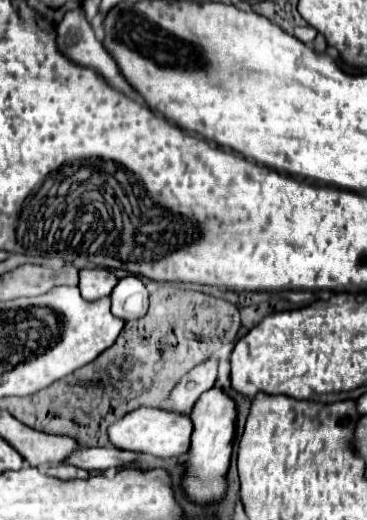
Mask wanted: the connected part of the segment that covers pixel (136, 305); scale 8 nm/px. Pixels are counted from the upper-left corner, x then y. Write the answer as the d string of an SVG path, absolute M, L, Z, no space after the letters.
M137 275L119 279L111 293L111 313L123 321L139 319L147 313L147 289Z

